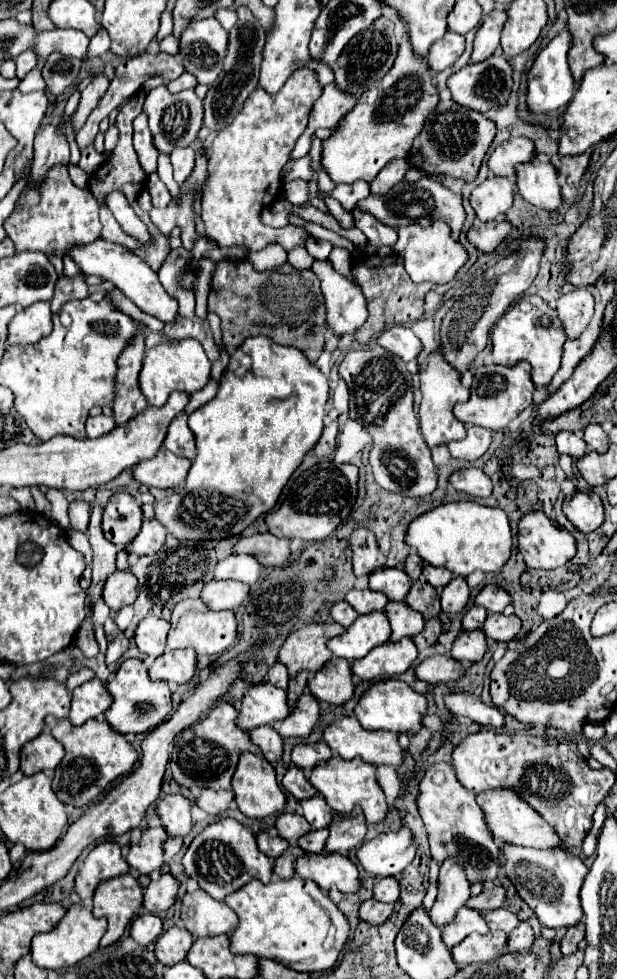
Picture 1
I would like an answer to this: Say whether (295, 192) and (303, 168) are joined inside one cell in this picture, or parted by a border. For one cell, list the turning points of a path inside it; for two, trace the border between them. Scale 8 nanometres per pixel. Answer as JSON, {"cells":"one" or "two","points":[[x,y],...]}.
{"cells":"two","points":[[283,183],[292,182],[292,180],[297,179],[305,180],[309,183]]}

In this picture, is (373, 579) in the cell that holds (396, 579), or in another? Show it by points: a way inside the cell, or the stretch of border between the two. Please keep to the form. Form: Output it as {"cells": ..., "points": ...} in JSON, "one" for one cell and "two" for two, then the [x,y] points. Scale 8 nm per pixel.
{"cells":"one","points":[[384,578]]}

